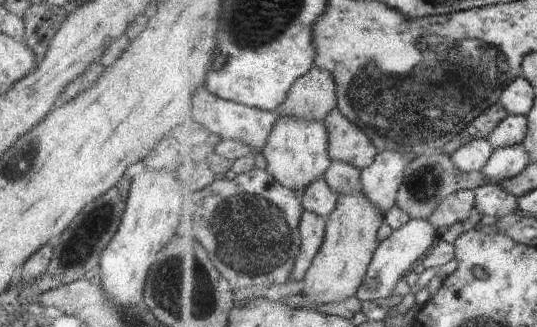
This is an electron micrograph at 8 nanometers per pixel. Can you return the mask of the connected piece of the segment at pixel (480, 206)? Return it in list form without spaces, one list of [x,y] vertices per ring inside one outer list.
[[[484,183],[476,189],[477,210],[484,216],[505,217],[518,210],[519,197],[498,183]]]

